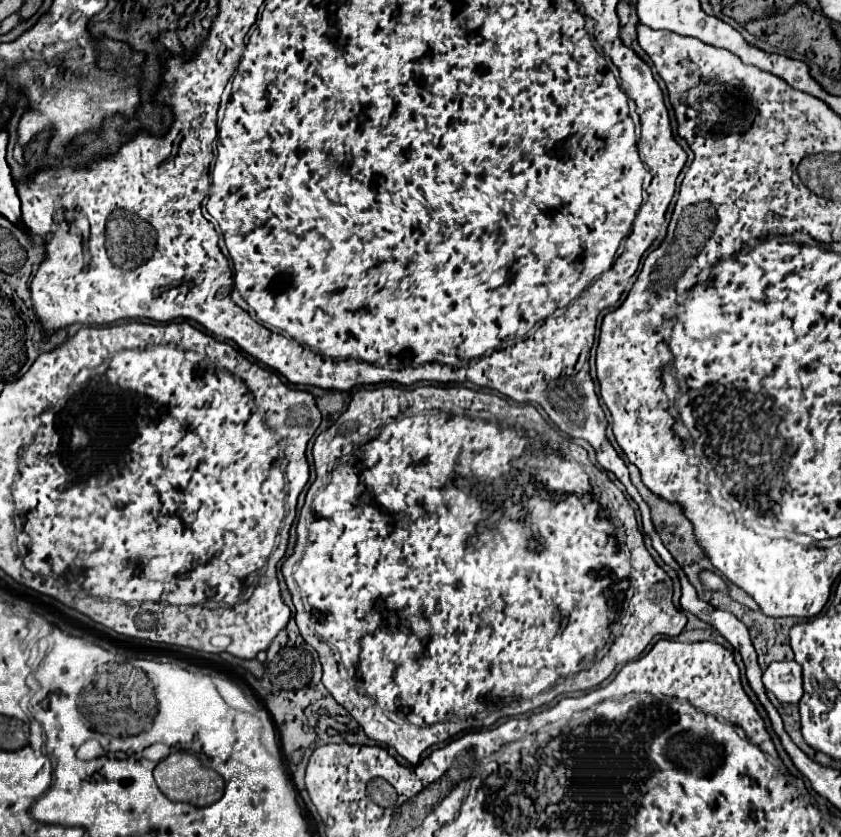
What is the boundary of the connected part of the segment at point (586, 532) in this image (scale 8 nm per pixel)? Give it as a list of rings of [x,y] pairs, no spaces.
[[[383,385],[377,389],[359,389],[347,411],[341,413],[327,431],[317,435],[313,459],[315,471],[321,479],[329,479],[333,459],[339,461],[331,469],[331,481],[327,487],[321,491],[311,491],[309,487],[297,521],[295,549],[281,565],[281,573],[297,609],[295,621],[305,643],[319,653],[323,685],[333,699],[351,713],[369,739],[393,747],[411,765],[419,761],[427,747],[443,743],[457,733],[483,729],[501,717],[527,713],[551,703],[561,693],[585,691],[599,685],[615,671],[617,665],[637,659],[655,635],[675,637],[687,623],[685,613],[671,601],[671,577],[645,549],[643,533],[637,527],[635,513],[625,495],[611,483],[607,471],[589,461],[587,451],[581,445],[561,437],[533,405],[511,405],[493,393],[473,391],[467,387],[425,385],[399,389]]]

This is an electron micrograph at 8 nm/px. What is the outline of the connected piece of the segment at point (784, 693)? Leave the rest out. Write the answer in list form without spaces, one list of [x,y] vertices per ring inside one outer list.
[[[797,661],[771,663],[763,673],[763,685],[783,703],[799,703],[803,695],[799,663]]]

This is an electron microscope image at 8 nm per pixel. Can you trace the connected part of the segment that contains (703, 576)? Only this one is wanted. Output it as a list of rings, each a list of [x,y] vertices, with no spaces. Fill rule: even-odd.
[[[707,569],[699,571],[699,579],[701,579],[701,583],[705,585],[705,589],[719,591],[719,593],[729,593],[727,583],[725,583],[725,581],[723,581],[719,575],[715,575],[713,571],[707,571]]]

